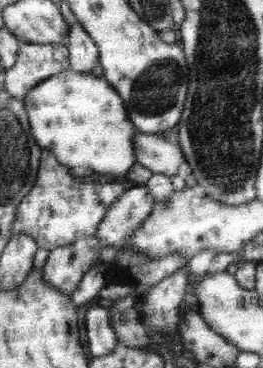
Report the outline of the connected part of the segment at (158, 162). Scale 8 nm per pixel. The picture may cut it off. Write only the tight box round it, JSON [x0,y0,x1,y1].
[133,131,184,178]

